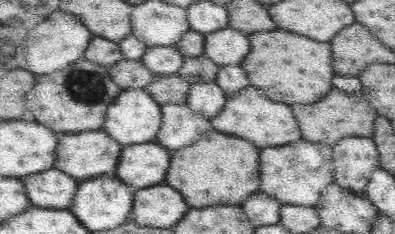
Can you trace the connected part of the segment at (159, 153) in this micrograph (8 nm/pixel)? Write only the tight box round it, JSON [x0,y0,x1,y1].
[113,141,171,189]

